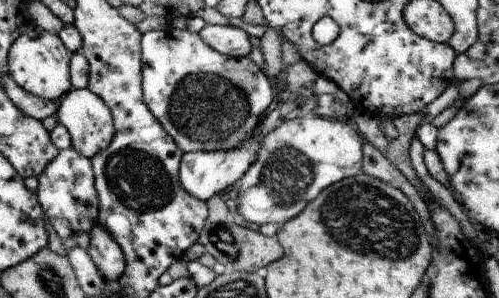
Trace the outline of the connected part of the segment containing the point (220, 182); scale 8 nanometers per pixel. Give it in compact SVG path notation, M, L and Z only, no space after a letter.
M275 106L272 111L267 113L267 119L263 119L263 127L259 127L259 135L254 135L249 142L243 143L243 147L237 147L235 151L203 151L203 152L187 152L183 156L181 164L181 173L178 175L179 183L182 187L199 201L209 201L215 195L225 195L225 193L236 186L242 178L246 176L246 172L250 170L251 163L258 159L258 152L262 148L263 139L266 138L275 127L281 125L279 119L279 106Z

